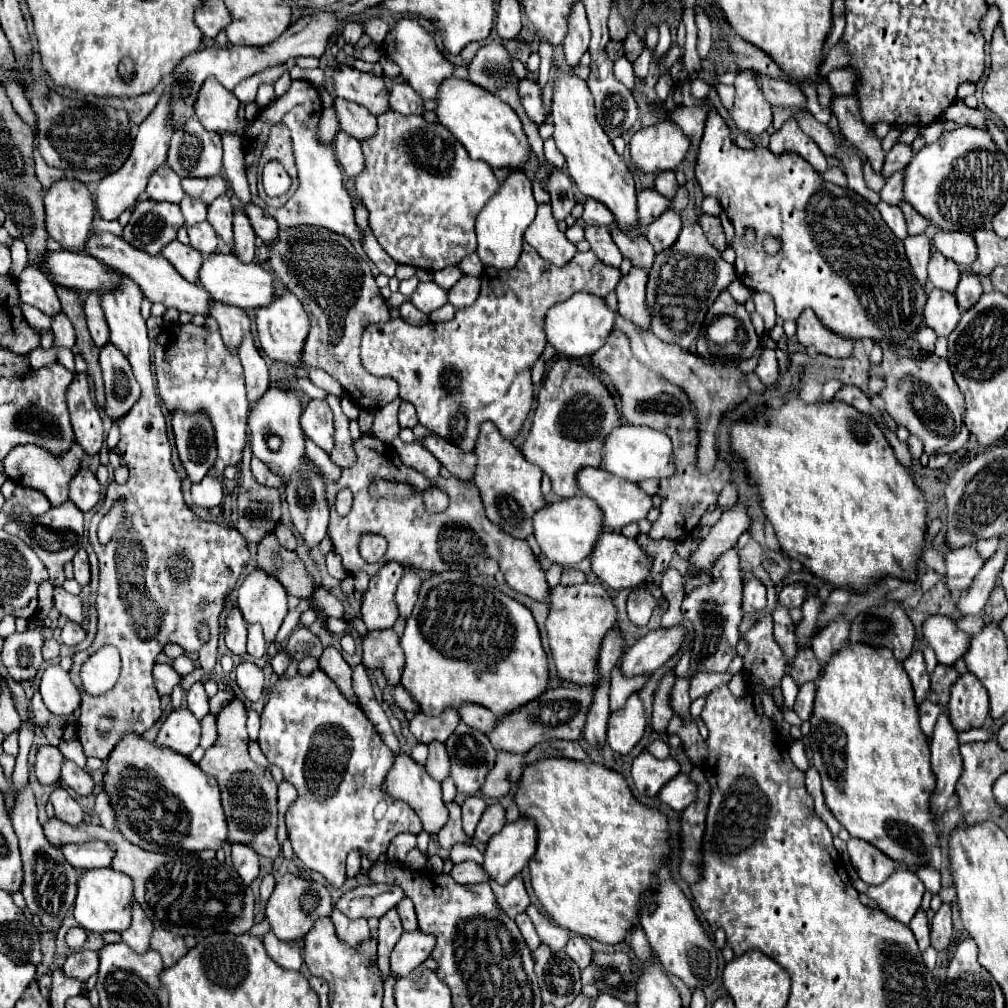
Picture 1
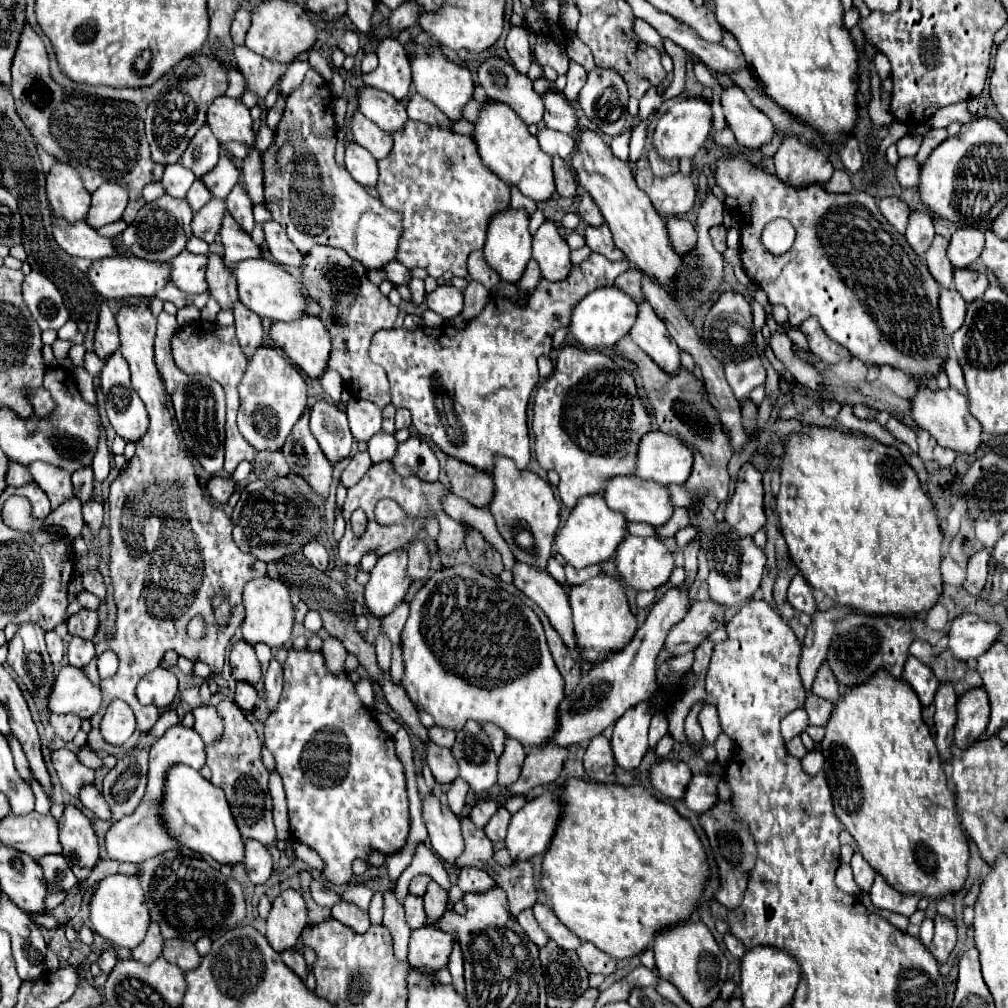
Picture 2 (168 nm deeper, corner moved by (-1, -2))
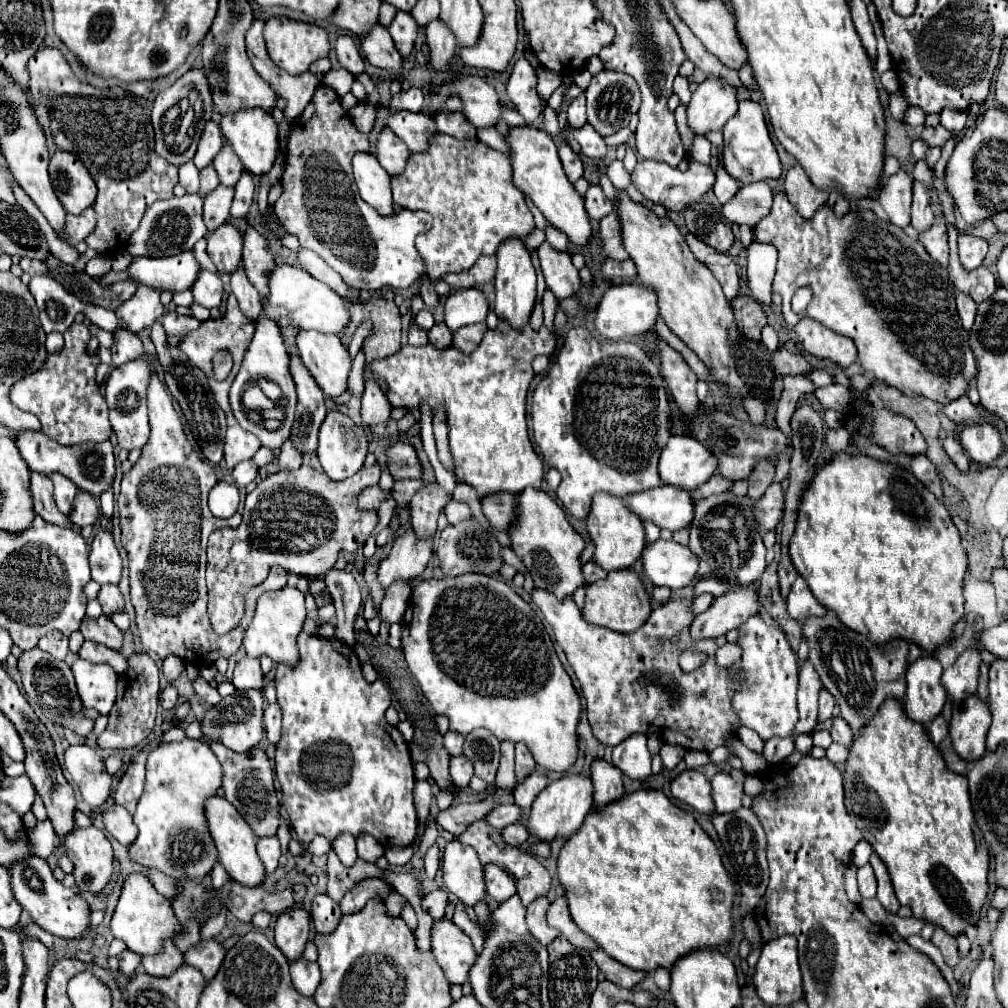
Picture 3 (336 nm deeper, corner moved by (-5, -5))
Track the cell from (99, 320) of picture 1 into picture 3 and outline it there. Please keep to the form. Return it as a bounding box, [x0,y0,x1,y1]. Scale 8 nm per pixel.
[112,329,144,365]

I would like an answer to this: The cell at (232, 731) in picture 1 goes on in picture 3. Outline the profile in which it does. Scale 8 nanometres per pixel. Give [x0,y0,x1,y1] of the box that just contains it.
[210,743,280,837]

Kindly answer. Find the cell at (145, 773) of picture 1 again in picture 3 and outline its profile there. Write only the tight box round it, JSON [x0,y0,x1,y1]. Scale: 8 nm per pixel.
[208,795,266,887]

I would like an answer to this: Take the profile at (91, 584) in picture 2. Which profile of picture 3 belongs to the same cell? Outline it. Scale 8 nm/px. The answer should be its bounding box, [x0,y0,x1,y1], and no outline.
[98,585,124,617]

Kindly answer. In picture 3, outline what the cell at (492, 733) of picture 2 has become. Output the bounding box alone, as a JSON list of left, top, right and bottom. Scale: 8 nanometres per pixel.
[494,741,516,793]

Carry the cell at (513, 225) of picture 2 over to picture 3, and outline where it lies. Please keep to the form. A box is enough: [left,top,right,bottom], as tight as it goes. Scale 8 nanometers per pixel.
[494,239,536,329]

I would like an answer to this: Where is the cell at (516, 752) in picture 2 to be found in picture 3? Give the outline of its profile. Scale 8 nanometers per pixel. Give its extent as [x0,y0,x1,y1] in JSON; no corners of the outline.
[516,743,536,781]

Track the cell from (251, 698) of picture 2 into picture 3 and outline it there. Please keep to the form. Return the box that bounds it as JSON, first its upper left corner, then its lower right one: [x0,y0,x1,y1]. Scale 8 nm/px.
[200,689,264,753]

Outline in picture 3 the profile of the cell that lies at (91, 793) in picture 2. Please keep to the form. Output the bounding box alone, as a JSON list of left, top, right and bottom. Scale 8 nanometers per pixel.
[104,805,138,847]

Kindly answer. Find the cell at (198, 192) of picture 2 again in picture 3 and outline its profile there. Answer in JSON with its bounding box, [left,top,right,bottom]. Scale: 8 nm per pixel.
[200,165,220,195]

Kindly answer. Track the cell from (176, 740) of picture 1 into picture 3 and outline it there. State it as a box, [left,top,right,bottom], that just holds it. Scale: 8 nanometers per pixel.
[130,739,222,881]

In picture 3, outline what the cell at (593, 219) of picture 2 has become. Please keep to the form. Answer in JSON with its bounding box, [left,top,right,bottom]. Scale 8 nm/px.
[584,185,614,219]

